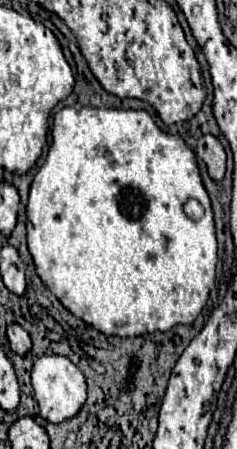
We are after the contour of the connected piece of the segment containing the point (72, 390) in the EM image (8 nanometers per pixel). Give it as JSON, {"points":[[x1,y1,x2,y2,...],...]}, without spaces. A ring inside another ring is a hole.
{"points":[[42,355,34,361,32,387,34,387,34,399,38,401,40,407,40,417,48,423,58,425,66,419,76,417,86,401,86,381,82,371,62,355]]}

